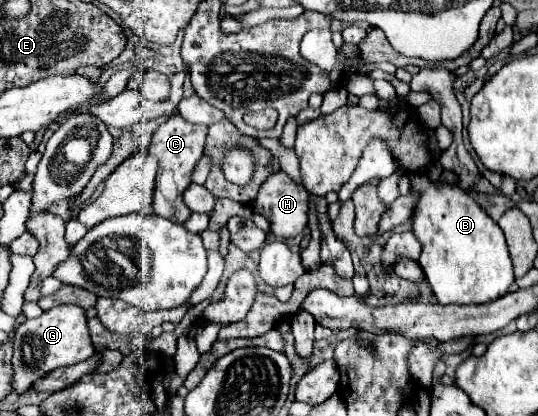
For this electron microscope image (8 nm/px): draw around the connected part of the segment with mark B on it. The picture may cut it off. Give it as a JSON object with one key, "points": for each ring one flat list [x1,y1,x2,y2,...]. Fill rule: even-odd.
{"points":[[426,171,424,173,408,173,410,177,410,191,418,193,418,203,412,213,412,231,416,239,422,245,420,255,420,267,424,269,424,275,436,295,436,299,446,303,488,303,498,299,500,295,508,293,508,287,514,283,512,273,512,261,510,253,504,241,502,229,490,219,490,215,466,193,456,187,456,183,444,183,444,181,430,181]]}

